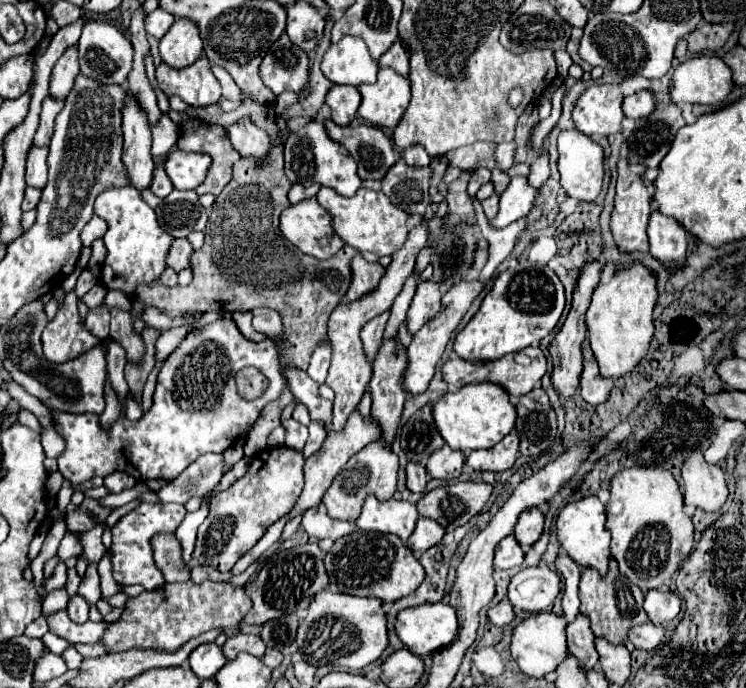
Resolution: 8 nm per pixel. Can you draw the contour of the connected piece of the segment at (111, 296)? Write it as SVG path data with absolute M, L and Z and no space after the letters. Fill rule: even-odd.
M109 291L109 293L105 295L105 299L103 299L101 305L105 305L109 311L111 311L111 309L125 309L125 311L131 309L131 303L129 303L127 295L121 293L121 291Z

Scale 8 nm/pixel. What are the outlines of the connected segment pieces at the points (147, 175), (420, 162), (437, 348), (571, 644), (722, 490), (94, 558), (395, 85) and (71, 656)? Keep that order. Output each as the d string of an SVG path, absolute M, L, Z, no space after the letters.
M127 97L123 109L123 165L129 177L129 185L137 191L145 191L153 179L153 157L151 157L151 129L147 115L137 103Z
M413 145L409 149L403 151L405 155L405 161L407 165L417 165L417 167L423 167L423 165L429 165L431 157L425 153L425 149L421 149L421 145Z
M461 281L457 285L453 285L445 297L443 297L443 307L441 311L437 313L435 319L431 319L425 327L421 327L415 335L413 335L413 341L411 345L407 347L407 369L403 371L403 377L401 377L401 385L403 389L409 393L409 395L421 395L427 391L429 387L429 381L433 379L433 373L435 373L435 365L437 361L441 359L449 339L451 339L451 333L457 329L459 321L463 319L463 315L467 313L467 309L471 307L473 299L481 293L483 285L479 281Z
M579 615L573 623L567 627L567 649L577 661L581 661L581 667L585 671L593 669L599 661L599 655L595 651L595 637L589 629L589 619L585 615Z
M695 451L683 465L685 505L689 509L703 509L705 513L719 511L729 497L725 475L719 465L705 463L703 455Z
M97 525L87 532L78 534L83 546L83 555L89 563L99 563L107 552L107 548L102 543L104 529L103 525Z
M379 69L377 83L359 85L359 93L363 97L359 115L365 121L391 131L397 127L397 121L401 121L411 101L409 81L393 69Z
M71 647L71 649L67 649L63 653L63 659L65 659L65 663L67 663L69 669L79 669L81 667L81 661L83 661L83 655L77 649Z

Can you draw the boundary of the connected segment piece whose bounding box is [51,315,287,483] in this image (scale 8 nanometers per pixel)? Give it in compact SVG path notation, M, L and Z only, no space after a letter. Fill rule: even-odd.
M229 315L219 317L217 321L201 327L201 329L189 331L185 335L185 339L177 345L177 349L167 357L167 361L163 363L159 377L157 377L153 407L139 421L135 421L135 425L133 425L133 421L117 419L107 437L107 433L99 427L97 415L91 415L91 413L75 415L75 413L51 411L57 431L67 441L67 449L57 459L59 471L71 483L83 483L83 481L91 479L93 475L105 477L111 471L125 471L125 473L133 475L137 481L149 481L149 479L157 479L157 477L165 477L167 481L171 481L181 471L185 471L187 465L191 465L199 455L209 453L209 451L221 453L230 447L239 435L243 435L255 423L255 419L261 415L261 411L267 403L281 397L285 387L287 387L287 381L281 375L279 355L275 351L275 345L273 343L251 343L249 339L245 339L239 333L235 321ZM249 365L257 367L269 379L269 389L259 399L253 399L253 401L245 401L243 397L239 397L235 379L233 379L233 375L239 369L249 367Z

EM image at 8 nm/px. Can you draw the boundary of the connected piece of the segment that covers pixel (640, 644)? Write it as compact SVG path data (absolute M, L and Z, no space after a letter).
M645 623L645 625L637 625L629 631L629 641L637 647L637 649L645 649L645 651L653 651L659 647L659 643L665 637L665 629L661 625L653 625L653 623Z

